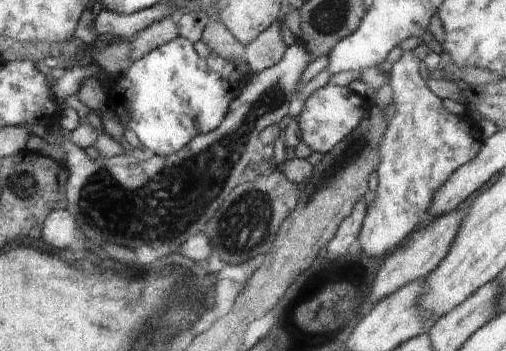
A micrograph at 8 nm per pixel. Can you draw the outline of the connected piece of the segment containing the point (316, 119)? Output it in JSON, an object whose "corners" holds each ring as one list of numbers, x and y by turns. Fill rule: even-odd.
{"corners":[[325,85,314,91,304,102,300,114,297,116,301,129,302,140,311,151,329,153,333,146,343,141,368,113,370,101,347,86]]}

